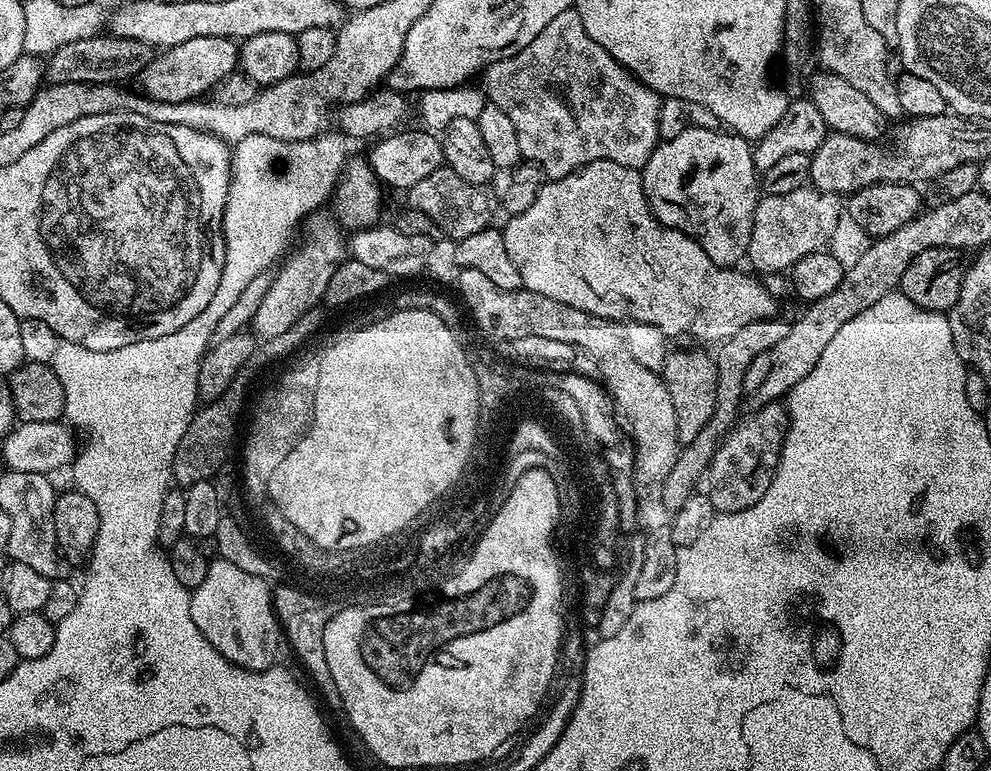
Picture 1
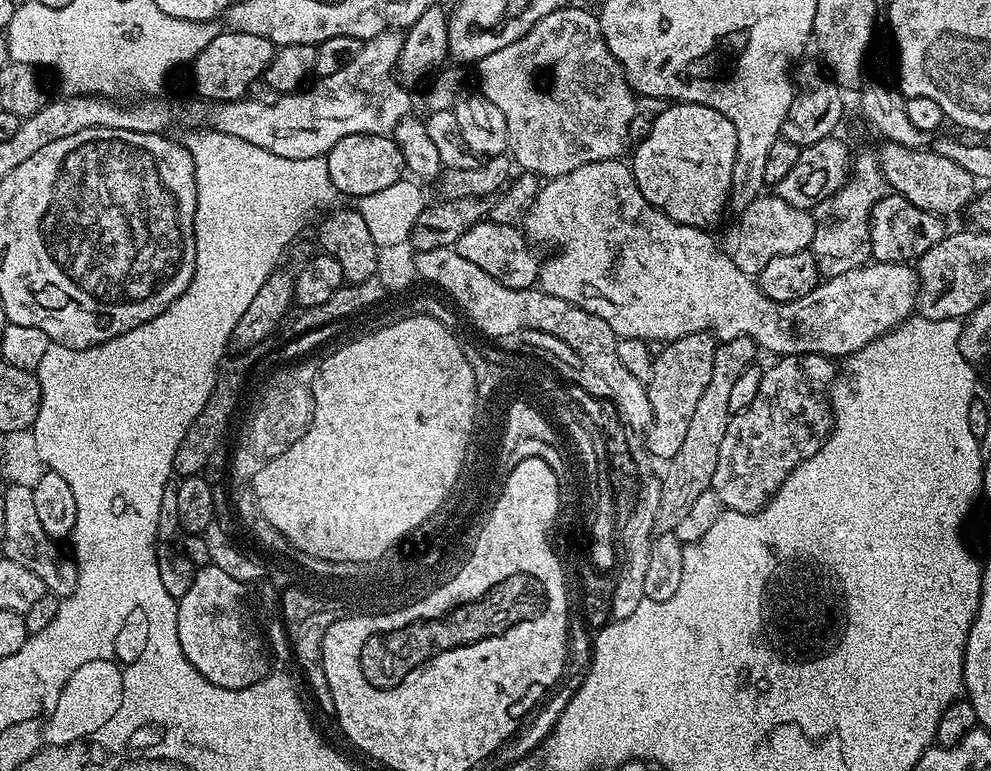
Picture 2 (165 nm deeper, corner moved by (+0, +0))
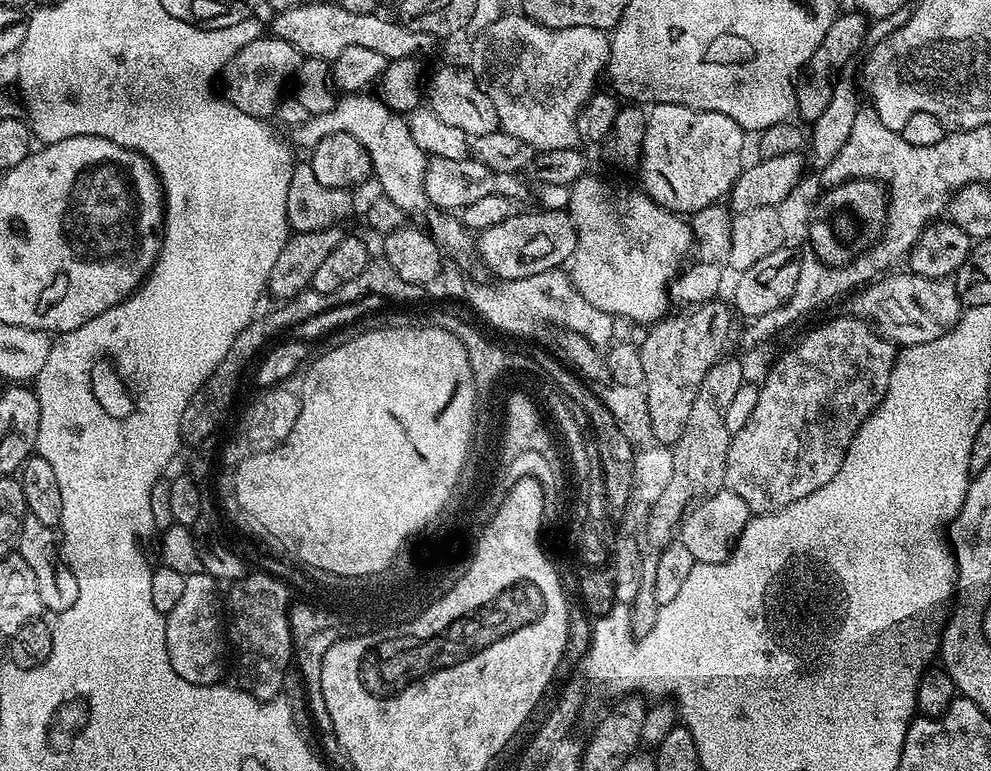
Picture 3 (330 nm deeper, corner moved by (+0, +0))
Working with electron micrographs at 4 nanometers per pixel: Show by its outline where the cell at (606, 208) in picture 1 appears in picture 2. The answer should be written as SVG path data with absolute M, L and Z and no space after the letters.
M623 159L590 162L586 166L578 166L578 170L570 170L570 174L551 177L541 187L535 202L528 207L528 215L522 221L522 228L529 241L535 242L537 245L539 245L538 243L557 244L560 247L556 252L556 256L550 257L548 261L545 259L541 263L539 287L543 288L546 294L554 294L554 298L562 298L590 314L598 314L598 318L602 318L602 322L606 322L606 326L610 326L610 330L614 330L617 337L625 336L626 338L638 338L649 342L655 342L655 340L667 342L678 338L686 338L686 334L710 332L720 342L741 338L750 339L763 351L765 348L768 352L776 352L777 357L817 352L820 356L829 358L837 358L836 356L847 358L858 350L867 348L868 344L874 342L878 337L884 336L898 325L905 323L911 317L908 315L917 311L918 281L915 267L911 263L881 264L879 262L869 262L863 268L846 270L846 274L821 279L816 288L810 290L810 294L806 294L806 298L798 298L794 302L774 302L770 298L766 298L766 294L762 294L762 290L757 286L755 279L742 274L742 270L738 270L738 266L734 266L732 257L727 251L719 252L716 249L715 242L708 237L709 233L705 229L679 224L676 220L671 220L666 213L659 212L644 197L642 190L638 190L638 182L634 178L632 169Z

